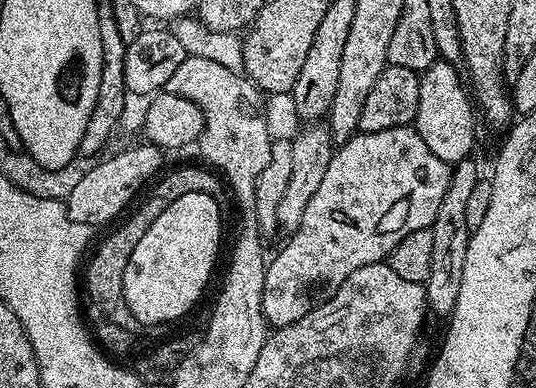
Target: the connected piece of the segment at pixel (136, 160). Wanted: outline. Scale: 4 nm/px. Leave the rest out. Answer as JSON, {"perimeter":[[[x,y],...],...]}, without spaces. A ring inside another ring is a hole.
{"perimeter":[[[141,145],[130,146],[127,150],[114,154],[107,162],[98,162],[91,170],[86,170],[79,178],[73,179],[72,192],[64,200],[68,216],[73,222],[98,228],[105,222],[112,221],[141,192],[142,185],[150,177],[153,179],[163,169],[161,168],[162,158],[164,158],[163,151],[157,146]]]}

